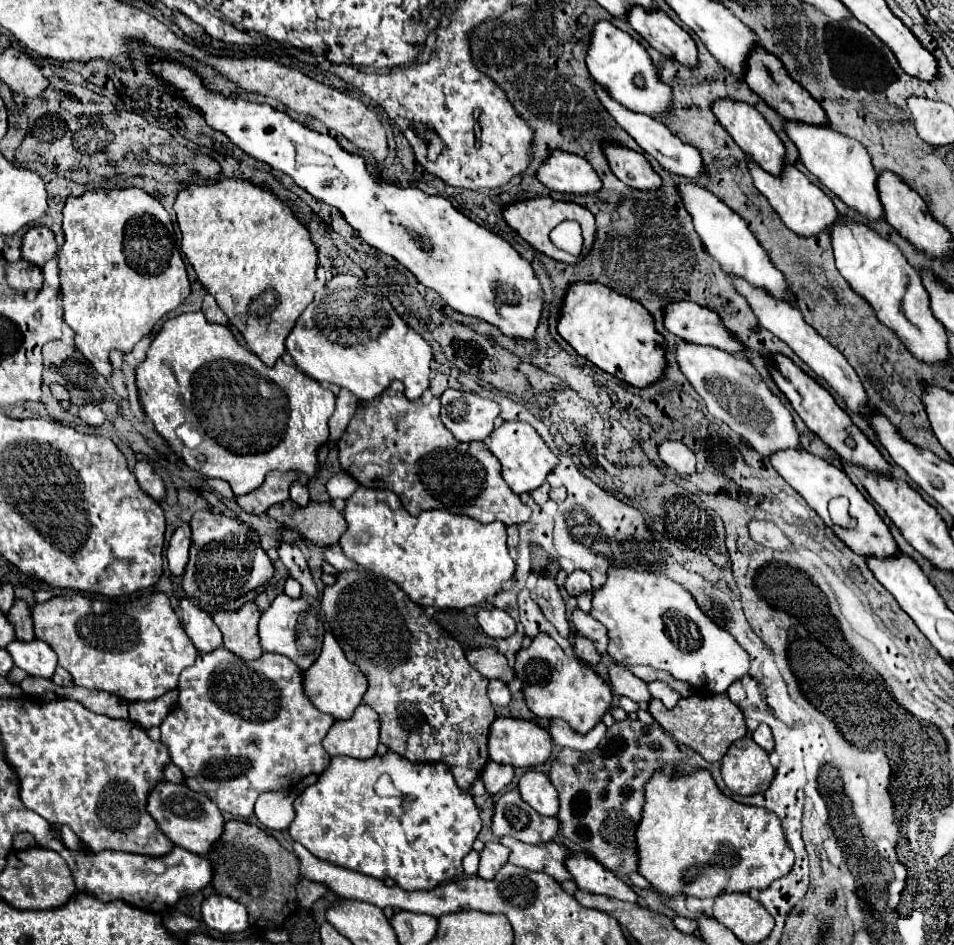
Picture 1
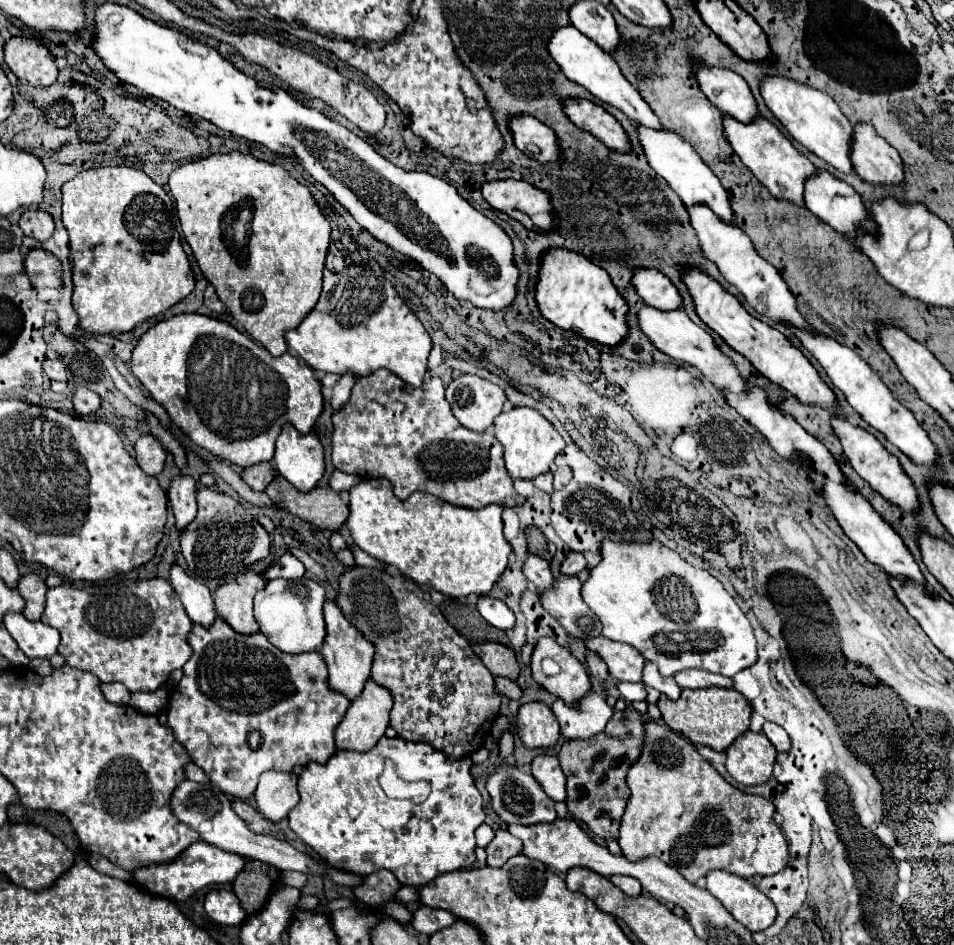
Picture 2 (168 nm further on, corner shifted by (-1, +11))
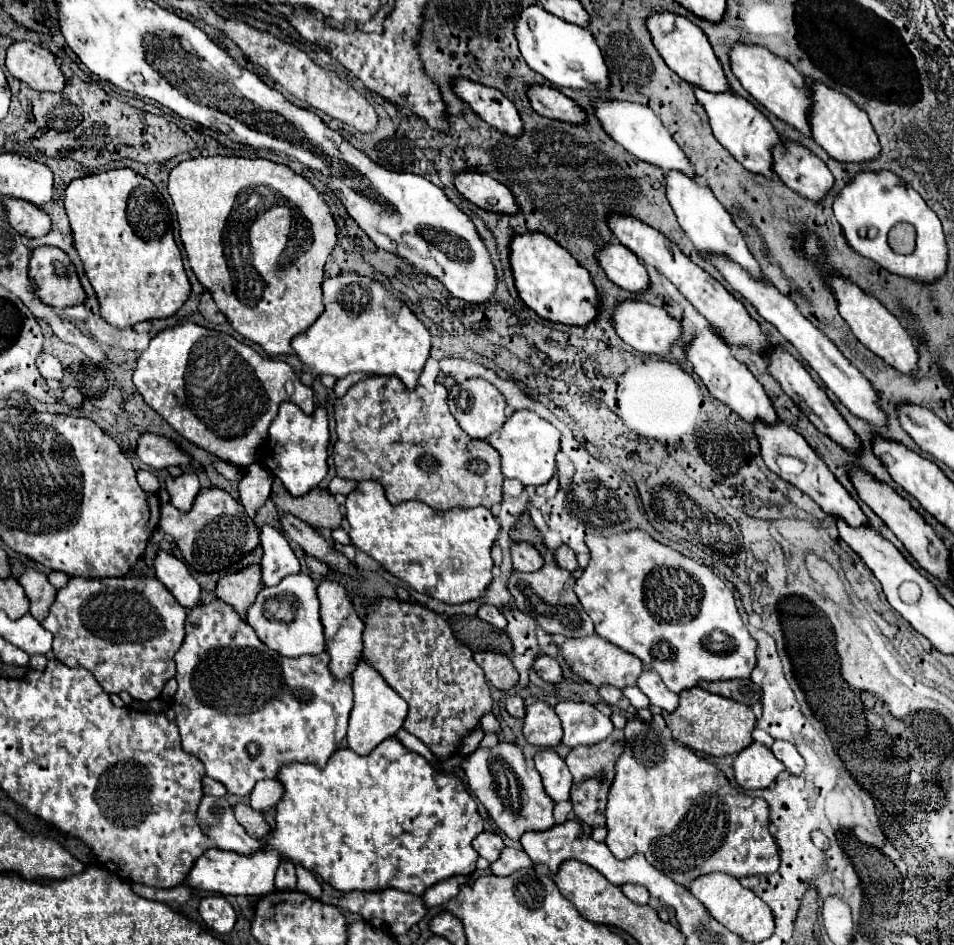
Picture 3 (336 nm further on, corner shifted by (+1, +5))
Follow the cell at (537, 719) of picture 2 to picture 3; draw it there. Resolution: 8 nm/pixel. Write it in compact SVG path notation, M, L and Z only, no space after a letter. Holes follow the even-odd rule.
M536 700L526 708L524 738L528 744L538 748L554 748L560 744L562 726L552 706L542 700Z

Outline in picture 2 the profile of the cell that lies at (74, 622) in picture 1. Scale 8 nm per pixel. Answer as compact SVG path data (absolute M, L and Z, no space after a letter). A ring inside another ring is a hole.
M164 578L150 580L108 580L90 586L78 586L64 582L56 588L50 588L46 594L46 610L42 622L54 626L62 640L58 652L64 656L68 666L82 668L100 678L100 682L120 682L130 692L152 692L168 680L168 674L176 668L182 668L184 662L192 656L192 650L186 642L186 636L192 628L182 602L176 598L170 582Z

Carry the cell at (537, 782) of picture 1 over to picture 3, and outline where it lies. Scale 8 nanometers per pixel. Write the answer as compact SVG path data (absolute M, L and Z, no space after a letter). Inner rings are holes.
M548 748L548 750L538 750L538 754L534 756L534 764L542 776L542 784L544 784L546 794L554 802L568 800L572 776L570 776L566 762L554 750Z

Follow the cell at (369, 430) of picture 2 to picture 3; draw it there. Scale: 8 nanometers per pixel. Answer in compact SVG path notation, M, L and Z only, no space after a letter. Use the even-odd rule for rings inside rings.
M368 376L364 380L360 380L358 384L354 384L342 398L338 398L334 402L334 418L336 418L336 434L338 440L334 444L334 464L336 464L336 474L340 478L352 478L352 480L376 480L382 484L382 488L386 490L386 498L392 504L400 504L406 500L420 500L428 506L432 506L434 510L452 510L452 508L476 508L476 506L484 506L484 508L492 508L494 504L502 502L502 482L504 476L500 472L500 454L486 442L486 440L474 440L470 438L456 422L456 418L450 414L448 410L448 402L446 402L446 388L442 384L436 384L436 388L432 392L428 392L424 386L416 386L416 390L408 390L402 380L398 380L396 376Z

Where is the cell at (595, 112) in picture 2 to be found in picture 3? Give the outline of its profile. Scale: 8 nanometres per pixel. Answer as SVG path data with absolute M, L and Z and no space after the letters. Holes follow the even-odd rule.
M548 86L530 88L530 102L534 104L534 110L546 118L554 118L578 126L588 122L586 110L556 88L548 88Z

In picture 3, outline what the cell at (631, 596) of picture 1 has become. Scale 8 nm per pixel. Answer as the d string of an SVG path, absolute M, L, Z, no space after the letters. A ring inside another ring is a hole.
M642 530L614 536L588 536L590 564L576 580L574 592L586 614L594 620L596 634L642 660L644 668L660 674L662 682L676 694L696 686L700 680L748 678L756 666L756 640L746 630L732 590L704 564L656 542Z

